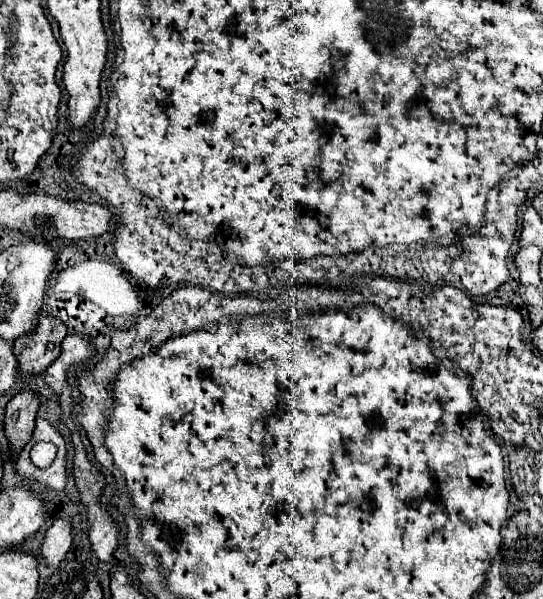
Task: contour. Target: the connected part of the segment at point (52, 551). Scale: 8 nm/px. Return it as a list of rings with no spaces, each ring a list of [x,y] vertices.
[[[68,517],[56,519],[52,523],[52,527],[46,531],[40,553],[44,555],[44,559],[50,567],[56,567],[56,565],[60,565],[60,561],[64,559],[64,555],[68,553],[70,547],[72,547],[72,523],[70,523],[70,519]]]

